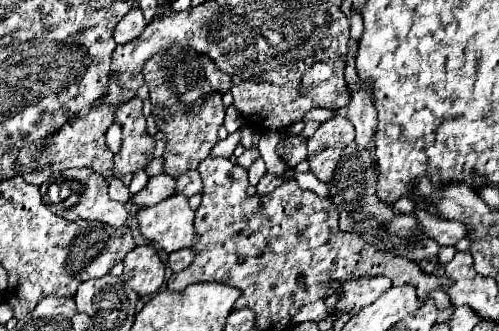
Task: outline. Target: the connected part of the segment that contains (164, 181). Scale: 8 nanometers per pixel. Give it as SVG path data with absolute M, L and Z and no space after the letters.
M166 173L156 175L156 177L150 177L148 183L146 183L146 187L140 193L136 193L136 195L130 197L130 203L132 205L138 205L138 207L156 205L162 199L174 195L174 185L176 185L174 183L174 177L170 177Z

